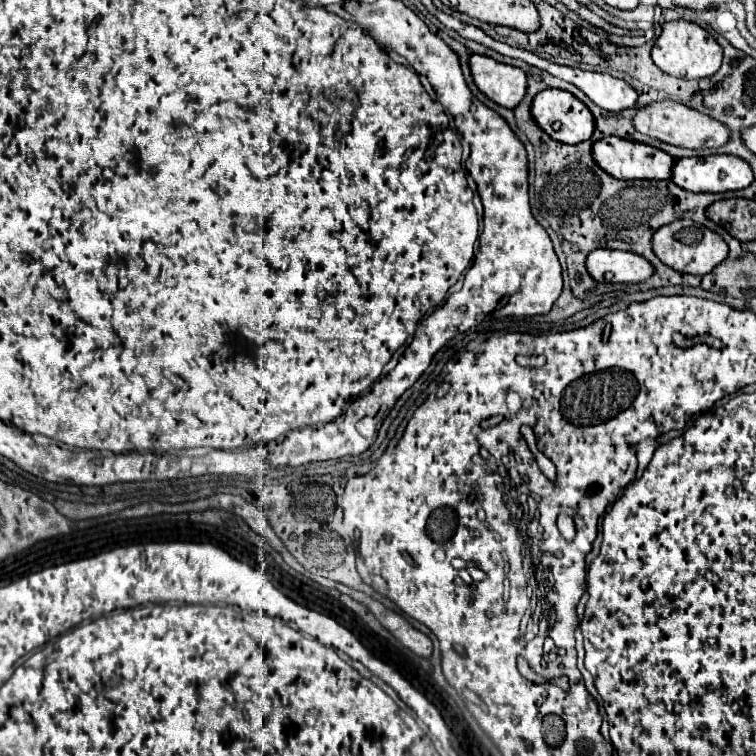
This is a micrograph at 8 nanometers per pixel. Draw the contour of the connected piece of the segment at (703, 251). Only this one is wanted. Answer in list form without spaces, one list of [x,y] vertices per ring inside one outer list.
[[[675,220],[675,222],[671,222],[671,224],[665,224],[665,226],[657,228],[657,230],[655,230],[655,236],[651,238],[653,252],[655,252],[655,256],[657,256],[665,266],[669,266],[669,268],[673,268],[673,270],[679,270],[679,272],[685,272],[685,274],[707,274],[709,270],[713,270],[717,264],[721,264],[721,262],[727,258],[729,246],[725,244],[725,240],[723,240],[719,234],[711,232],[711,230],[705,228],[705,226],[699,226],[701,232],[703,232],[701,242],[697,242],[697,244],[693,244],[693,246],[685,246],[685,244],[681,244],[679,240],[675,240],[675,234],[677,234],[681,228],[685,228],[685,226],[699,226],[699,224],[695,224],[695,222],[691,222],[691,220]]]

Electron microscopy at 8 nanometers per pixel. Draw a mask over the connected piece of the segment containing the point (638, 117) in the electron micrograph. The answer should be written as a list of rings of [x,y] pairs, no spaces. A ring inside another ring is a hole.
[[[657,100],[657,102],[641,106],[637,110],[637,114],[633,116],[633,126],[641,134],[647,134],[651,138],[657,138],[657,140],[673,144],[673,146],[691,148],[691,150],[719,148],[719,146],[723,146],[723,142],[729,140],[727,126],[723,126],[721,122],[715,122],[713,118],[709,118],[685,104],[673,102],[673,100]]]

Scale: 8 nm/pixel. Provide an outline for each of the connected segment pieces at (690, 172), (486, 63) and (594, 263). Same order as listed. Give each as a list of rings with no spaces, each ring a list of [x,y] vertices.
[[[727,154],[679,158],[671,172],[671,182],[689,192],[731,192],[747,188],[751,180],[751,166]]]
[[[471,54],[469,68],[477,88],[499,106],[515,108],[527,92],[525,72],[515,66],[501,64],[487,56]]]
[[[597,248],[587,254],[587,272],[597,282],[623,282],[635,284],[643,282],[653,274],[653,266],[643,256],[621,250]]]

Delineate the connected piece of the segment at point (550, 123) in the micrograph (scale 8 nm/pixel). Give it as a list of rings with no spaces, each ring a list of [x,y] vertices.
[[[543,90],[531,102],[531,118],[551,138],[563,144],[589,140],[595,128],[589,108],[563,90]]]

